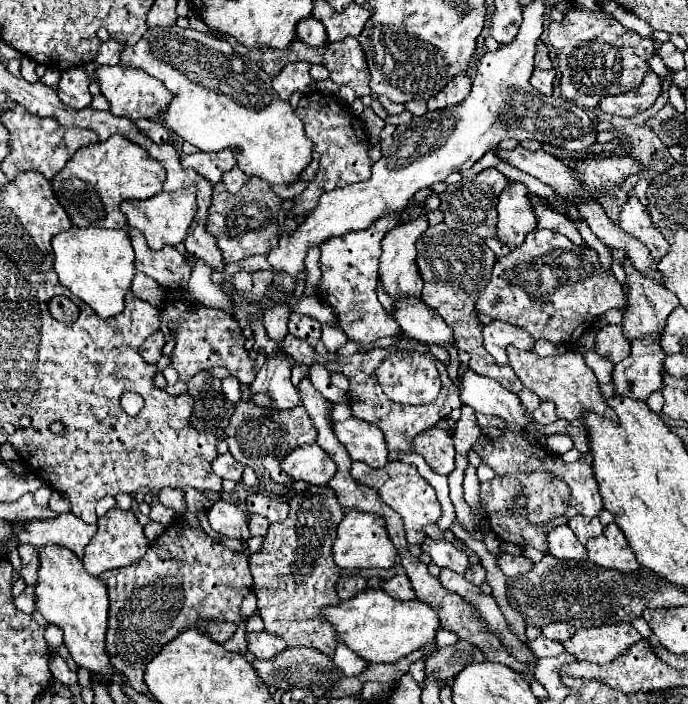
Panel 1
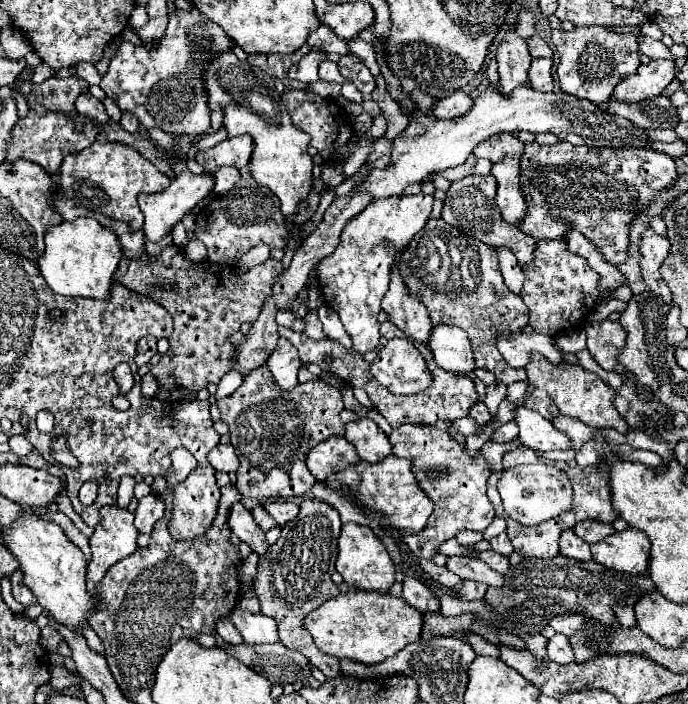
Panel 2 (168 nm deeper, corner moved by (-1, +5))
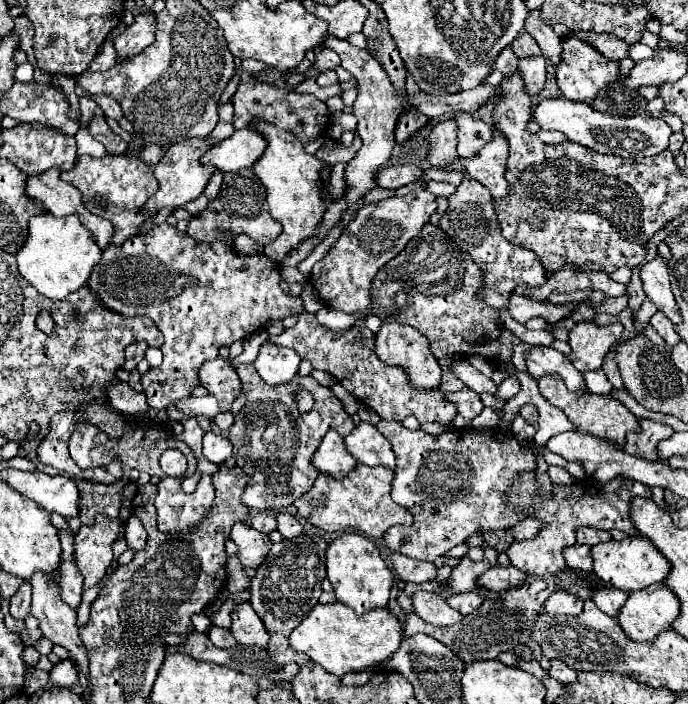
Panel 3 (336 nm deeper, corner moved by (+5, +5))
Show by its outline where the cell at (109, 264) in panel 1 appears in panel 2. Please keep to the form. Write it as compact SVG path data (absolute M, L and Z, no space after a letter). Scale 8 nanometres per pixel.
M78 217L70 223L64 221L56 227L50 227L44 235L44 241L46 251L38 259L38 271L54 293L66 297L92 297L92 299L110 297L110 287L114 283L112 275L122 257L118 237L114 233L104 229L92 217Z

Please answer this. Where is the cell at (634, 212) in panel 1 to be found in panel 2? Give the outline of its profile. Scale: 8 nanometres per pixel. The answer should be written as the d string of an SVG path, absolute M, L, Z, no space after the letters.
M652 229L644 231L642 245L640 245L642 277L644 277L644 283L650 287L650 291L654 295L658 295L660 299L664 299L666 303L672 301L672 295L670 295L670 289L666 287L662 275L660 275L660 265L668 257L668 249L670 249L668 239L656 235Z

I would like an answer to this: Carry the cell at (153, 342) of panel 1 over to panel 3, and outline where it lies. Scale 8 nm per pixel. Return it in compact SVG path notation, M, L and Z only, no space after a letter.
M138 341L138 343L132 343L126 347L126 361L124 361L124 369L126 371L134 371L136 365L144 359L144 353L148 349L148 343L144 341Z

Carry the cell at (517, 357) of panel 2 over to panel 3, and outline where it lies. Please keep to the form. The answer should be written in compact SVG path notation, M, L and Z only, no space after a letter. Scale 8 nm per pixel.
M534 345L534 347L530 347L524 353L524 357L526 357L528 373L534 379L540 379L542 375L550 373L550 375L560 375L570 391L582 391L582 389L586 389L582 373L570 363L570 359L566 355L562 355L554 347Z

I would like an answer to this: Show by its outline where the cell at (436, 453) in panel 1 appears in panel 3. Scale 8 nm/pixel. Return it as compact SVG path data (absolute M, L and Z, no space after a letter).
M380 421L376 427L390 441L396 455L392 499L408 507L414 515L414 523L404 527L404 531L396 531L396 527L386 531L382 539L390 551L434 563L448 549L464 543L472 533L508 529L524 519L522 511L504 505L502 493L508 491L518 471L536 467L532 443L520 443L512 433L508 435L500 429L454 429L434 437L422 429L410 431L398 421Z

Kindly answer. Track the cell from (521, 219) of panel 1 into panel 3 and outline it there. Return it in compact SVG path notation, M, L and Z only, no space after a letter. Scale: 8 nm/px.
M496 131L494 139L474 159L464 159L462 165L468 177L480 181L484 187L490 189L492 199L502 199L508 191L508 181L504 179L506 157L508 157L508 143Z

